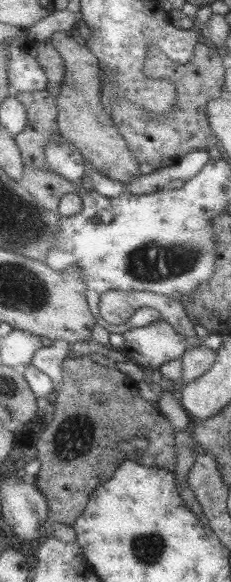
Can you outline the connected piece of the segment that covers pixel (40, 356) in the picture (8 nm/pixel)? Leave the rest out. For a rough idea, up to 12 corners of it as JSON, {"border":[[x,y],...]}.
{"border":[[62,339],[46,342],[29,365],[63,385],[61,363],[70,345]]}

